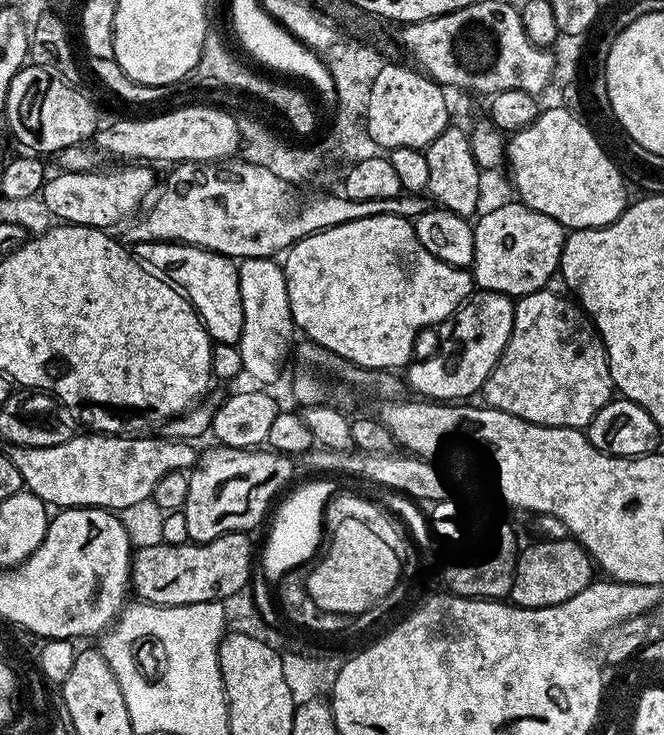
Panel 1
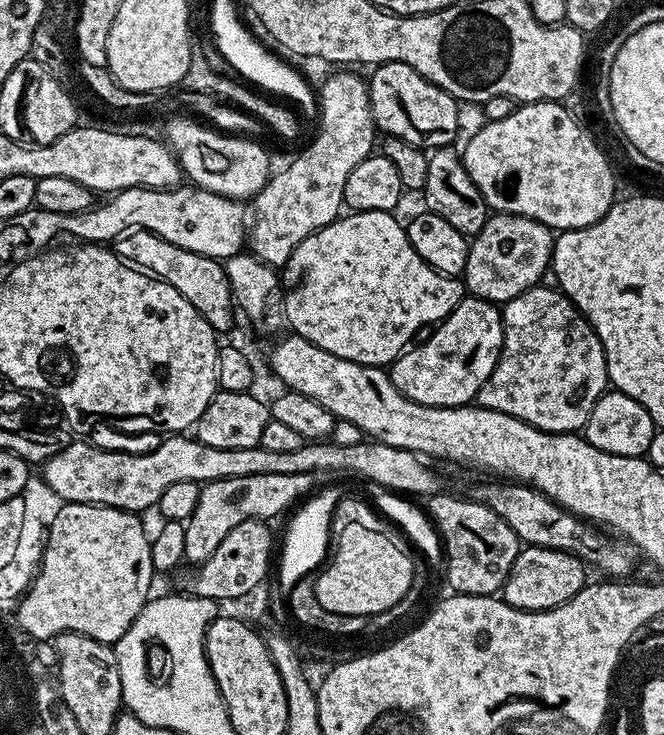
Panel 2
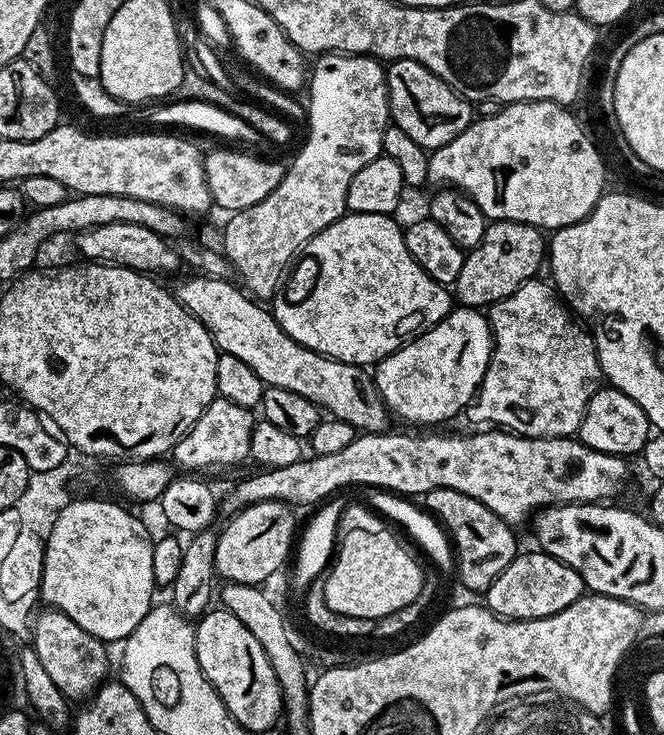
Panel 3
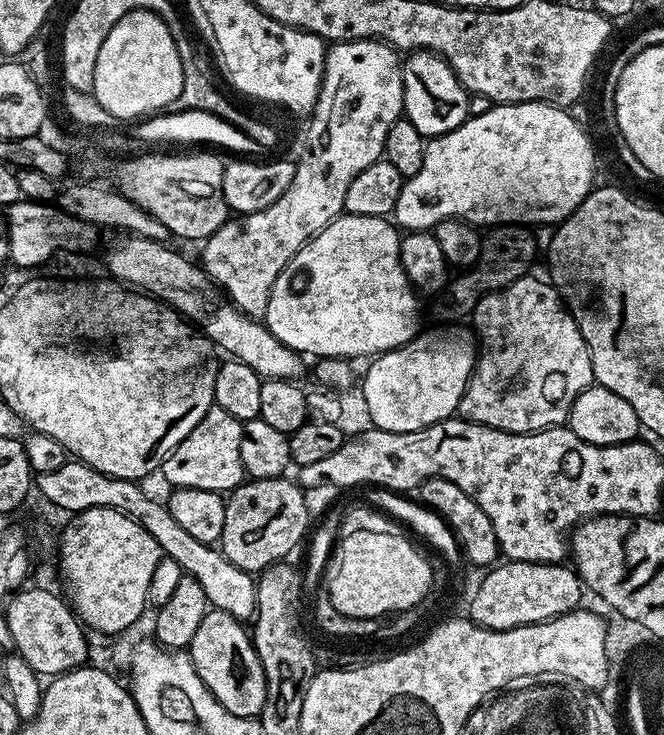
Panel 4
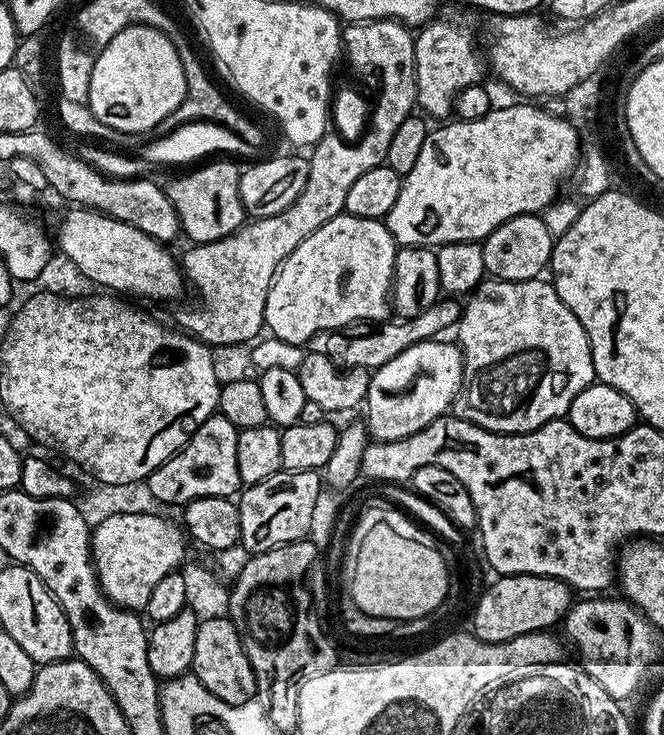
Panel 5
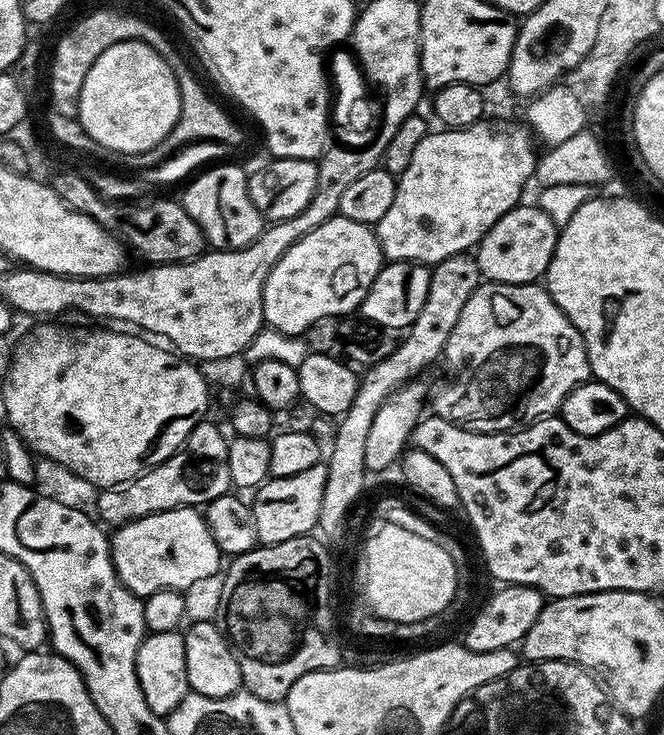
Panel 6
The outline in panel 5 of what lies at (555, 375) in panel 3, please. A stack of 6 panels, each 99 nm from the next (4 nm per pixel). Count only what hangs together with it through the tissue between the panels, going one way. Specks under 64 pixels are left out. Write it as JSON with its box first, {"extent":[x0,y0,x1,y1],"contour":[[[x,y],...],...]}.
{"extent":[454,278,596,434],"contour":[[[488,278],[467,300],[460,313],[460,323],[454,329],[455,343],[464,356],[464,381],[454,404],[455,415],[487,432],[501,434],[533,432],[552,420],[567,417],[574,398],[596,380],[596,371],[586,330],[582,330],[582,322],[558,298],[556,285],[544,278]]]}

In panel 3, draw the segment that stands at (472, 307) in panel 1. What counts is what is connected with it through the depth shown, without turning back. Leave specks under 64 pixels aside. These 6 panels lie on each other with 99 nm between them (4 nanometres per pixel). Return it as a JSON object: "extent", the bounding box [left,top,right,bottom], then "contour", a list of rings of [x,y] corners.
{"extent":[373,306,492,426],"contour":[[[456,306],[442,322],[429,328],[427,332],[421,332],[419,336],[403,344],[386,359],[380,360],[375,365],[373,380],[383,396],[384,404],[395,417],[401,416],[412,424],[440,426],[443,425],[440,424],[443,420],[448,420],[459,412],[461,415],[472,403],[488,369],[492,357],[492,345],[492,328],[488,325],[487,315],[474,308]]]}

